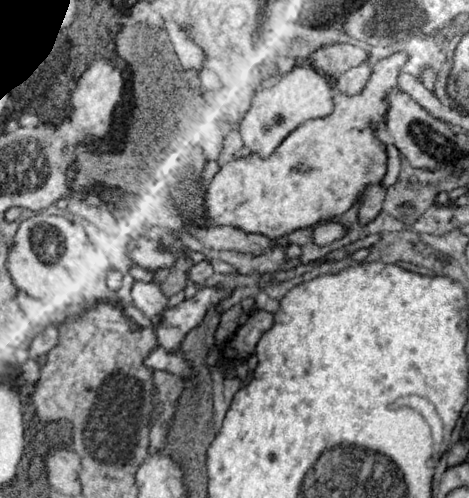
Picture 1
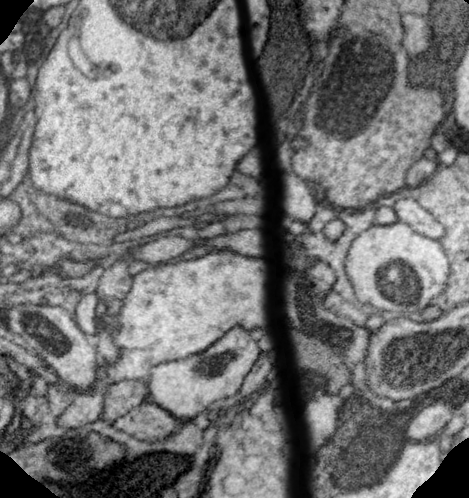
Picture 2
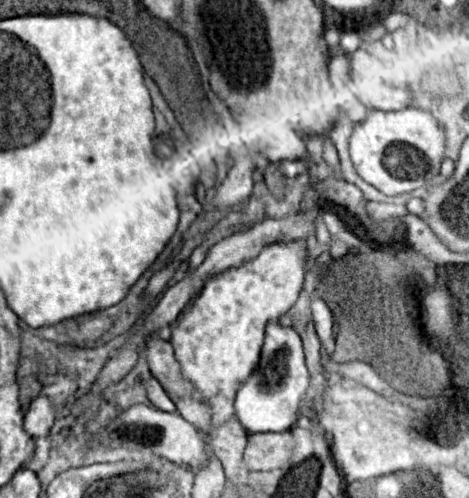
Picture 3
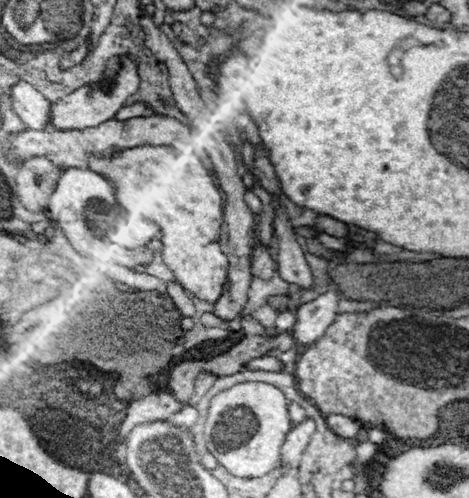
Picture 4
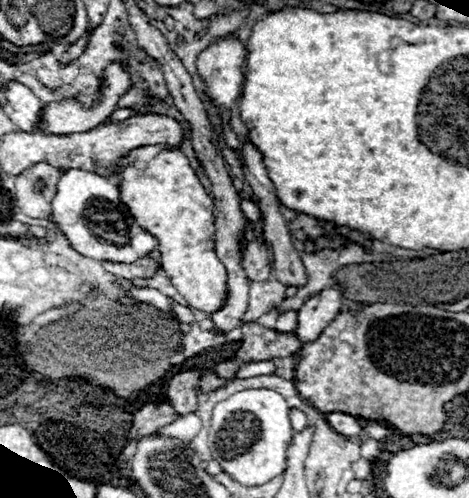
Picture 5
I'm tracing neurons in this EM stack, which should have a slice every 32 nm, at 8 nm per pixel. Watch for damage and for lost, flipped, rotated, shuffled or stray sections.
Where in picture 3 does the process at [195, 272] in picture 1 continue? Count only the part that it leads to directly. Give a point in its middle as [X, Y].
[255, 210]

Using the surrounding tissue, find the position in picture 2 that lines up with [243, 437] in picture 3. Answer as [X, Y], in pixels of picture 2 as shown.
[139, 399]

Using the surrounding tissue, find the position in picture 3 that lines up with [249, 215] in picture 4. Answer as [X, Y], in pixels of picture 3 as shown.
[212, 251]

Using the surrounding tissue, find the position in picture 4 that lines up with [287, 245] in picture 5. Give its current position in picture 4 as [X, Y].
[291, 242]

